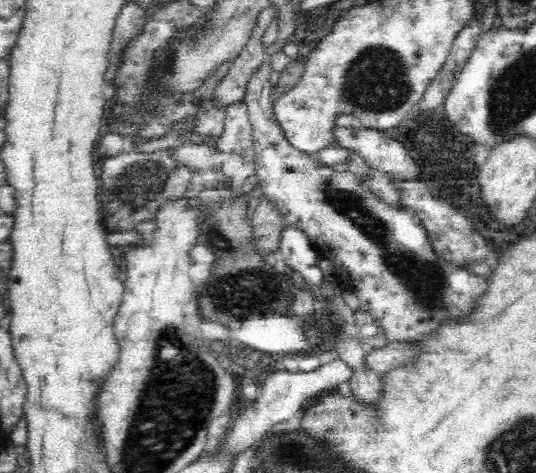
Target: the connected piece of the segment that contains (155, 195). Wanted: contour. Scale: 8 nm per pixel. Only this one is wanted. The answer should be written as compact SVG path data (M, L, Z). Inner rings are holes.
M172 149L119 153L100 162L97 170L101 203L99 218L106 234L130 231L136 224L153 220L167 201L178 201L186 193L192 177L191 168L182 165Z

